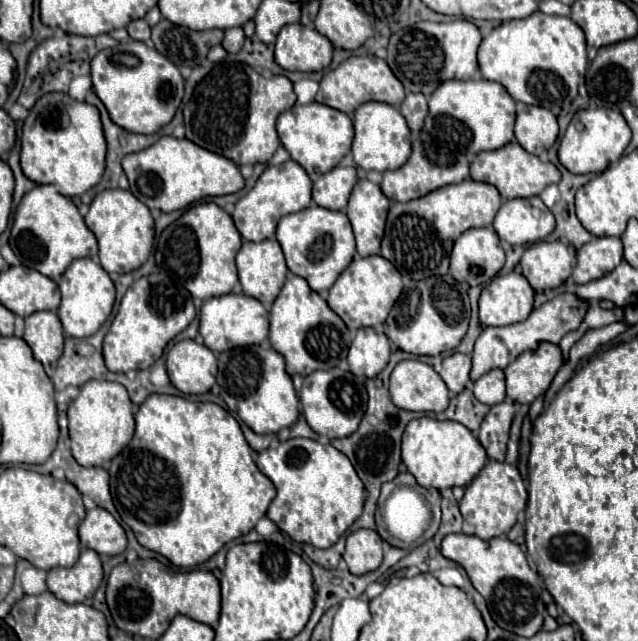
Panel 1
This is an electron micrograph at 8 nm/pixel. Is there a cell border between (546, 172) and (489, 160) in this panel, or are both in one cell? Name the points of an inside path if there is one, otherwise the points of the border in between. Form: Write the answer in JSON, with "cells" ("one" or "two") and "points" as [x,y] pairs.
{"cells":"one","points":[[525,163]]}

